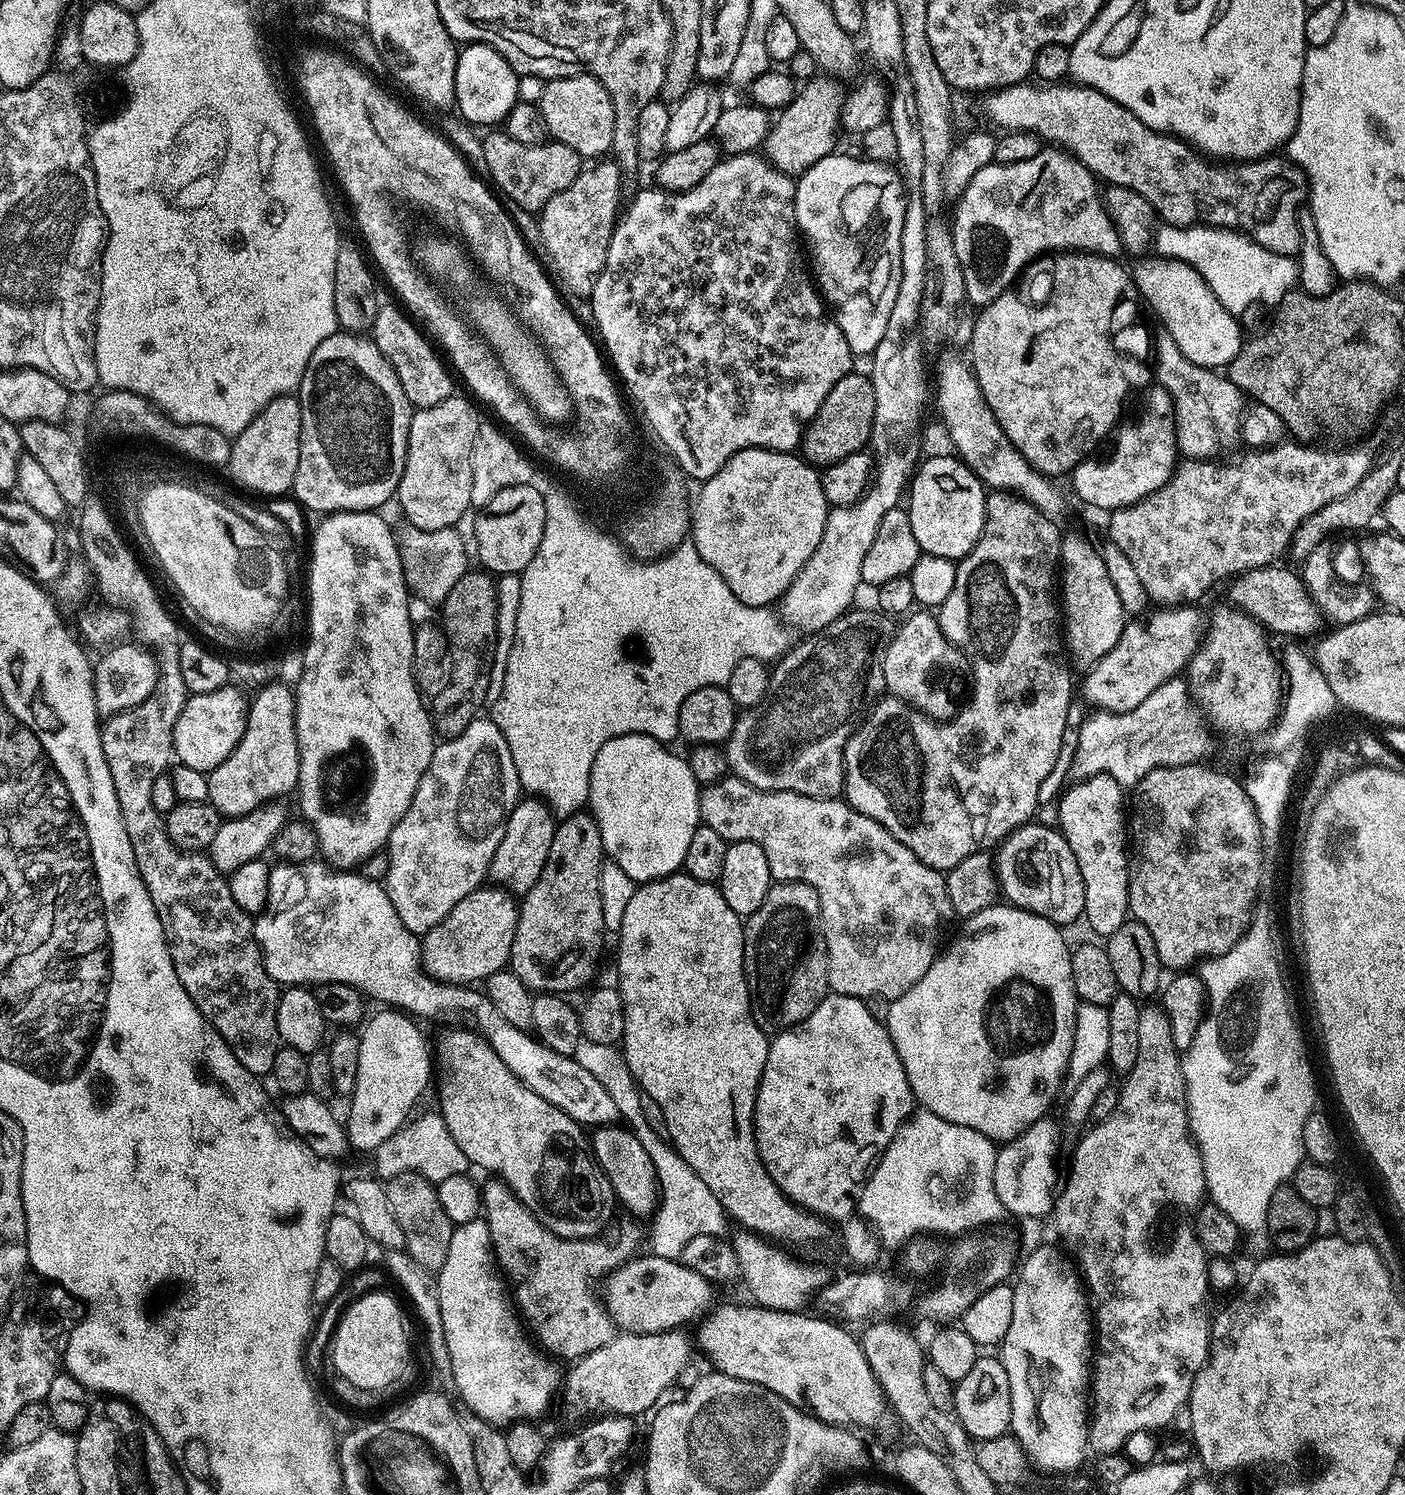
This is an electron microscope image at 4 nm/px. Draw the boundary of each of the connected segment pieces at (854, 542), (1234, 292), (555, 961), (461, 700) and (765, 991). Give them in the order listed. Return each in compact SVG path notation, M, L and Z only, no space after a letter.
M912 442L912 448L892 448L892 452L888 452L888 460L884 460L884 476L879 476L880 484L872 480L868 491L856 503L844 508L833 507L829 511L816 549L782 593L779 615L782 620L784 615L785 625L808 628L804 630L809 633L819 632L853 607L856 587L862 584L862 558L874 540L874 530L882 514L886 514L886 510L894 510L901 503L921 456L922 442Z
M1164 226L1157 231L1155 251L1161 257L1182 260L1209 284L1218 301L1240 318L1251 304L1275 306L1298 284L1298 264L1291 256L1279 256L1255 244L1249 236L1227 228Z
M581 810L573 816L565 816L557 823L554 842L550 842L550 854L546 854L546 866L542 866L538 882L534 882L534 886L523 893L516 913L510 968L533 993L569 994L575 988L587 989L593 983L592 975L596 972L596 963L600 960L606 936L600 893L601 865L604 859L602 834L598 834L596 820L587 811Z
M469 570L458 582L454 582L454 590L446 594L442 602L444 620L442 627L448 639L448 685L430 700L432 727L441 737L451 738L462 734L472 720L477 719L480 707L489 699L488 687L492 684L492 664L496 655L496 580L487 571Z
M800 880L773 883L766 898L762 898L762 906L747 917L744 924L744 981L748 984L748 1001L752 1003L754 1022L769 1034L801 1024L829 995L828 951L824 925L820 922L820 899L809 884Z

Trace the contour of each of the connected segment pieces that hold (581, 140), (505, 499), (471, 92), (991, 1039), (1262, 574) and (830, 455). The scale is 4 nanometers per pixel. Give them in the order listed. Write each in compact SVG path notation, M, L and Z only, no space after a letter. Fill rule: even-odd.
M565 74L556 77L555 80L547 81L538 107L542 118L546 122L549 137L555 143L570 146L570 150L574 150L581 158L588 158L588 156L600 158L612 147L612 139L614 138L614 102L610 102L610 94L602 86L602 82L598 82L594 77L587 74L579 75Z
M531 483L497 490L494 498L482 505L484 513L476 518L474 556L489 573L500 576L527 573L530 558L534 558L538 542L542 542L542 530L546 530L546 502L543 491L536 487Z
M465 43L459 49L456 57L456 73L454 74L454 90L456 91L455 107L457 109L460 107L461 114L472 124L499 125L508 119L510 110L520 100L520 95L518 94L519 81L520 76L506 62L506 58L502 58L502 54L498 54L498 50L494 50L489 44Z
M996 902L991 907L982 909L980 913L967 917L963 924L964 929L961 930L960 937L937 955L930 970L926 970L926 974L922 974L922 978L918 978L918 982L914 982L914 986L906 990L906 994L887 1005L886 1027L894 1042L894 1050L898 1050L898 1058L906 1070L910 1090L919 1107L938 1114L938 1118L946 1118L946 1122L970 1126L970 1130L978 1130L993 1142L1007 1142L1018 1138L1034 1122L1049 1115L1048 1107L1055 1102L1056 1095L1060 1092L1060 1083L1066 1079L1066 1073L1069 1071L1078 1007L1078 997L1072 981L1070 944L1064 941L1064 936L1060 933L1063 931L1057 925L1033 912L1013 908L1007 902Z
M1279 563L1267 564L1265 568L1252 568L1237 577L1230 596L1235 607L1255 617L1269 633L1277 632L1280 636L1312 636L1321 631L1320 607L1312 600L1311 594L1304 589L1304 581L1288 568L1279 568Z
M853 370L843 376L834 386L834 390L826 394L816 416L804 425L798 452L809 464L827 466L842 462L842 458L861 451L871 441L872 423L876 413L874 386L867 375L859 376L858 372Z

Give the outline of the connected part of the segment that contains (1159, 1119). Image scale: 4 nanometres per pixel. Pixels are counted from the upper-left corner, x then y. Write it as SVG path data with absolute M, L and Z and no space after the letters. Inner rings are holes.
M1141 1007L1140 1013L1138 1014L1138 1059L1134 1061L1134 1070L1130 1070L1126 1073L1123 1080L1124 1085L1119 1085L1118 1088L1120 1093L1120 1105L1116 1107L1114 1114L1110 1114L1105 1120L1095 1121L1095 1123L1091 1125L1093 1128L1077 1142L1076 1161L1073 1162L1072 1169L1068 1172L1068 1181L1066 1181L1066 1179L1063 1181L1062 1187L1059 1189L1058 1195L1055 1197L1054 1207L1054 1217L1056 1216L1056 1232L1062 1239L1064 1239L1065 1245L1063 1244L1063 1247L1074 1257L1075 1263L1078 1265L1079 1271L1082 1273L1083 1279L1086 1281L1087 1291L1090 1293L1091 1299L1094 1301L1094 1344L1098 1351L1094 1356L1094 1375L1090 1380L1090 1423L1088 1425L1088 1446L1093 1453L1096 1451L1096 1454L1099 1454L1100 1456L1110 1456L1119 1453L1121 1449L1123 1449L1126 1438L1130 1438L1130 1434L1152 1432L1153 1430L1157 1430L1156 1428L1168 1428L1169 1425L1171 1425L1173 1418L1178 1416L1178 1408L1188 1402L1188 1395L1190 1394L1192 1383L1198 1374L1198 1370L1208 1360L1208 1341L1210 1339L1210 1316L1207 1316L1207 1314L1204 1313L1204 1299L1207 1298L1208 1292L1210 1293L1210 1281L1208 1278L1210 1264L1206 1259L1204 1247L1202 1247L1202 1245L1196 1240L1196 1230L1194 1227L1194 1210L1199 1208L1206 1200L1204 1163L1200 1157L1200 1152L1196 1149L1196 1141L1192 1139L1188 1131L1188 1099L1186 1098L1186 1082L1184 1081L1182 1052L1181 1049L1174 1046L1174 1038L1170 1034L1170 1018L1166 1018L1163 1007Z

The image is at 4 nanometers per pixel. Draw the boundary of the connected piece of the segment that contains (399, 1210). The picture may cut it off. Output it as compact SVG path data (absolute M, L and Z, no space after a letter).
M399 1172L396 1176L387 1177L384 1193L390 1202L390 1210L394 1210L394 1218L398 1218L398 1226L402 1226L404 1248L414 1258L414 1262L418 1262L433 1274L439 1273L442 1262L446 1262L446 1250L450 1246L454 1226L450 1218L446 1218L446 1210L442 1210L442 1202L438 1202L436 1184L417 1172Z

